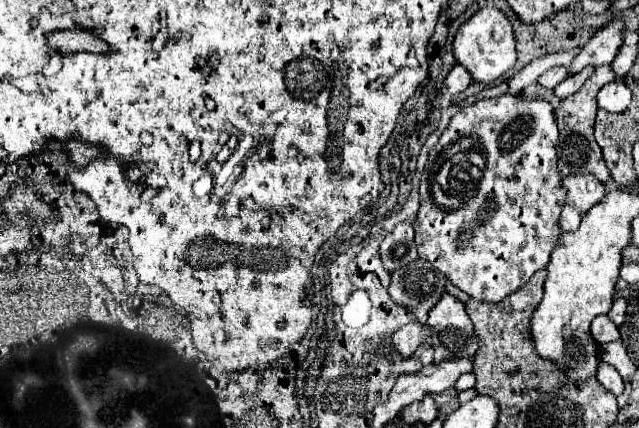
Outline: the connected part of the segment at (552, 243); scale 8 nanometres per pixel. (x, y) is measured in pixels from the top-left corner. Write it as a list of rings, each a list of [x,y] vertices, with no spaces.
[[[500,95],[456,113],[430,151],[422,173],[420,211],[412,223],[418,255],[442,271],[460,291],[490,303],[518,291],[538,269],[546,269],[554,247],[560,243],[558,219],[566,201],[556,159],[558,137],[554,109],[544,99]]]

